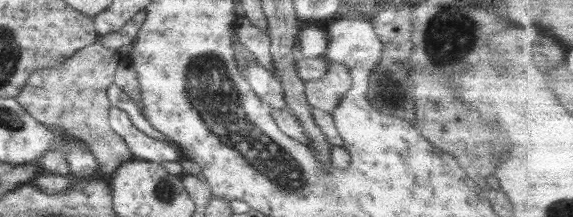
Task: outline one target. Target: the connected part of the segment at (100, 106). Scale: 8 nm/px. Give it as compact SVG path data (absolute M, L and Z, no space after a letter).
M94 42L53 68L34 71L16 96L17 102L29 111L37 122L45 126L56 124L68 134L72 134L76 140L80 140L96 158L100 170L110 175L123 162L133 158L125 140L109 125L109 108L112 105L107 91L109 86L114 84L122 57L121 51Z

